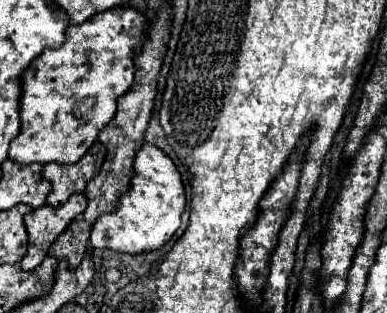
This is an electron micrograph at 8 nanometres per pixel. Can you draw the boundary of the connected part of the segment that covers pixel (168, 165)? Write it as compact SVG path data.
M143 144L133 162L131 186L121 194L117 208L103 218L97 218L91 230L89 244L93 248L111 248L119 252L145 252L157 250L171 240L175 230L181 226L181 214L185 210L185 190L181 174L173 160L157 146Z

